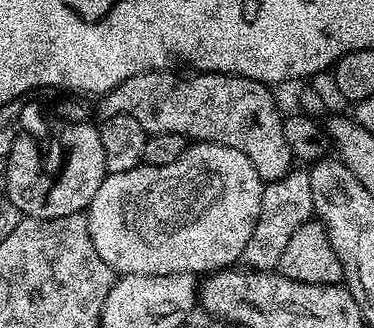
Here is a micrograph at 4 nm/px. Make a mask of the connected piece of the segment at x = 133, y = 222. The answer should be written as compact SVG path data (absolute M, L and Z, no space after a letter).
M189 143L180 156L169 159L167 162L148 162L134 170L126 170L122 174L109 174L104 177L102 186L98 186L98 194L94 194L94 198L88 203L86 209L88 229L90 238L94 242L94 250L98 250L102 262L106 262L106 266L110 266L117 274L164 275L179 272L211 274L231 268L243 257L246 242L250 242L250 234L254 234L254 226L258 222L258 214L262 206L264 186L265 181L261 180L258 170L254 170L254 162L250 162L250 158L246 158L246 154L242 154L242 150L234 150L225 144Z

